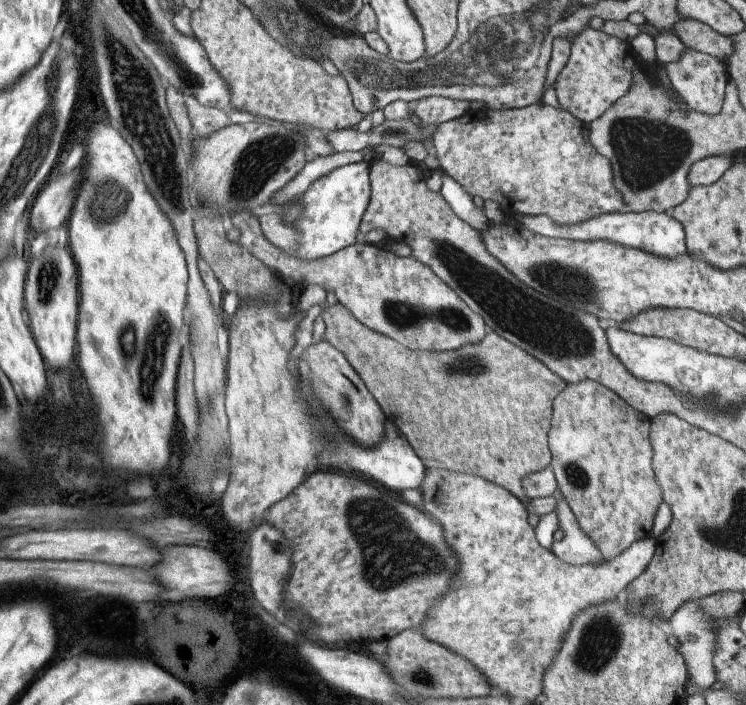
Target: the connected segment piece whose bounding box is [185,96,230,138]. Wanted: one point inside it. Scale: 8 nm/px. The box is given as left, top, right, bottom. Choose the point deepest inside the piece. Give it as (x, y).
(205, 120)

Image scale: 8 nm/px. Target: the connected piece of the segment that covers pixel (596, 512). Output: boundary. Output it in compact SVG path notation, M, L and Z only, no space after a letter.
M593 380L566 383L552 400L551 428L547 432L550 468L557 491L573 513L579 528L593 540L604 559L621 554L636 540L649 537L662 494L651 466L650 419L625 404L614 392Z

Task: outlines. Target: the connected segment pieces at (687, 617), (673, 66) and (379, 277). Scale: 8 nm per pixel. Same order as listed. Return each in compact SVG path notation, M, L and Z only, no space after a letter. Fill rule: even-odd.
M685 600L685 604L677 606L675 612L666 620L672 630L672 635L677 640L675 650L683 657L685 670L687 670L687 682L700 688L709 688L717 681L715 668L713 668L713 652L715 652L715 626L705 612L700 609L697 602Z
M687 48L687 50L683 50L683 54L679 56L677 62L664 64L663 68L665 68L665 74L667 74L673 90L679 94L679 99L683 100L686 107L707 116L713 116L721 110L725 84L729 79L725 61Z
M249 210L229 214L228 219L227 225L238 231L237 243L270 271L303 284L321 286L326 292L331 292L336 302L347 308L363 326L401 346L411 350L441 352L457 350L463 344L477 344L485 336L487 328L481 316L471 312L452 288L411 254L400 257L358 239L331 256L319 260L299 260L271 246L260 231L257 216Z

